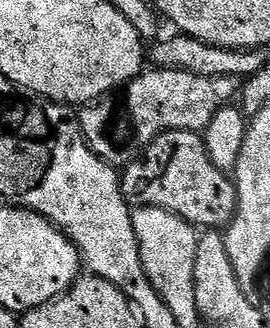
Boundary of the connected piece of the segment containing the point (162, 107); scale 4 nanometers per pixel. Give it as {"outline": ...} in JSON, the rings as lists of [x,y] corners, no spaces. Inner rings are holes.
{"outline":[[[151,67],[143,70],[134,80],[125,85],[117,94],[101,96],[93,104],[87,104],[81,109],[80,123],[82,133],[88,142],[90,149],[104,162],[113,164],[115,168],[121,170],[130,164],[137,156],[146,149],[151,142],[156,139],[161,132],[175,132],[184,130],[185,132],[205,133],[206,127],[216,118],[216,114],[221,108],[227,107],[230,100],[239,95],[240,84],[232,76],[205,76],[204,74],[192,74],[179,68]]]}

